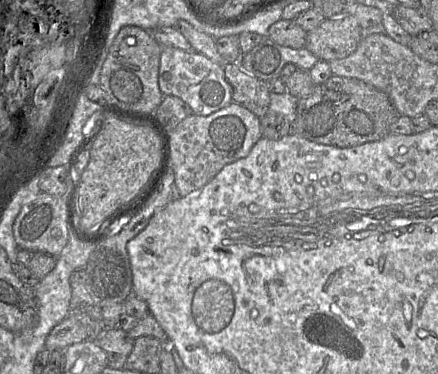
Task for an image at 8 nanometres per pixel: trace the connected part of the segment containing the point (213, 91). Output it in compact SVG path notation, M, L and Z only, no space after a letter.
M160 45L158 84L163 95L180 98L196 115L208 116L232 103L224 68L198 52L186 52L173 46Z

